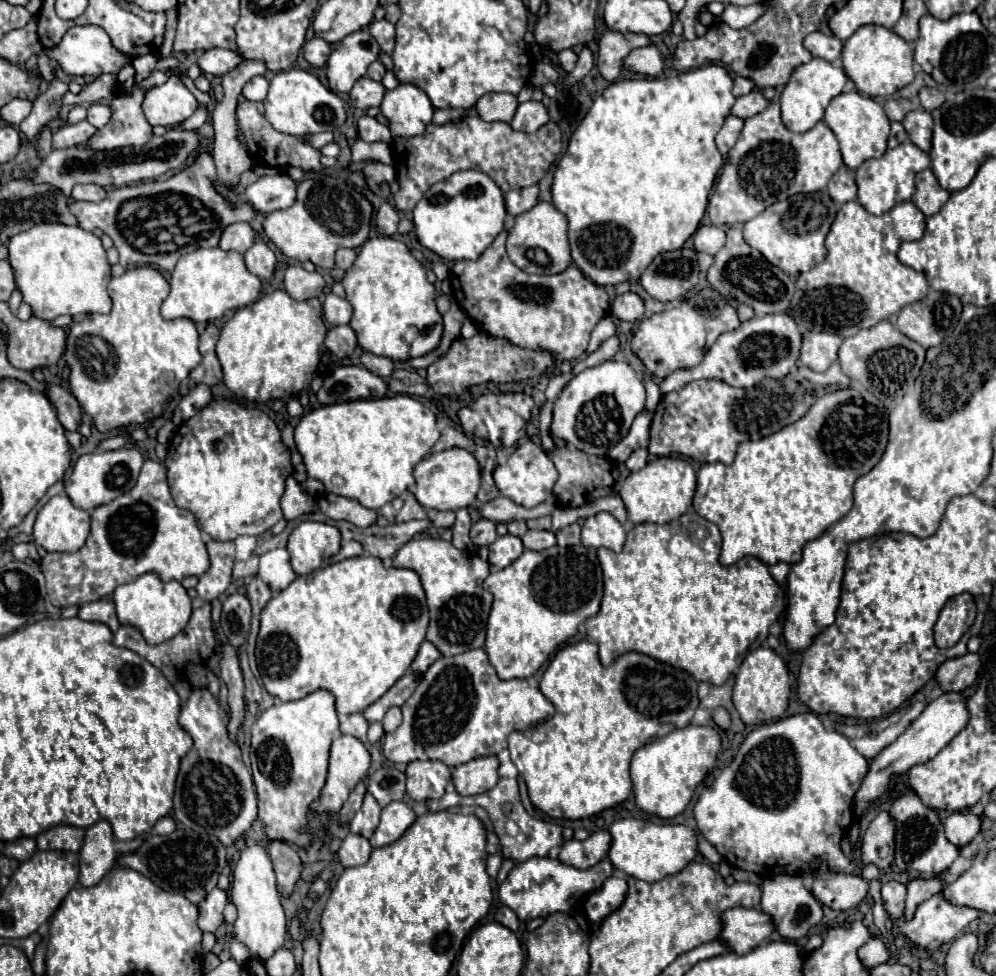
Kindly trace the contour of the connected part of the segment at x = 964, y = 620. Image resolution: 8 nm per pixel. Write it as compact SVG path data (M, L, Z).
M970 594L953 596L941 610L935 624L935 644L939 648L954 646L969 630L976 617L976 604Z

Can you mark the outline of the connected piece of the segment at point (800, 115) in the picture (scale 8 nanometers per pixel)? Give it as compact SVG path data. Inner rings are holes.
M813 58L811 62L797 66L779 98L783 124L791 132L807 132L809 128L813 128L823 118L827 104L843 92L845 82L847 82L847 76L845 76L843 68L837 64L831 64L823 58Z

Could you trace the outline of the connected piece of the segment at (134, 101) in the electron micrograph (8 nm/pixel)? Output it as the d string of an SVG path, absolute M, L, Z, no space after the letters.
M117 88L109 104L113 110L113 116L109 124L97 130L97 134L87 142L87 148L111 150L111 148L147 144L153 132L151 132L151 124L147 124L147 118L143 116L143 110L141 110L143 92L145 90L141 88L133 88L133 94L127 96Z

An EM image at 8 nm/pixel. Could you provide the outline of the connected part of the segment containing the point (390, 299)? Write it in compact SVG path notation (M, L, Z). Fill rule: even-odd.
M389 236L369 238L353 266L345 270L341 284L353 306L349 326L355 330L361 350L405 362L425 356L439 346L443 320L435 308L435 286L401 240Z

